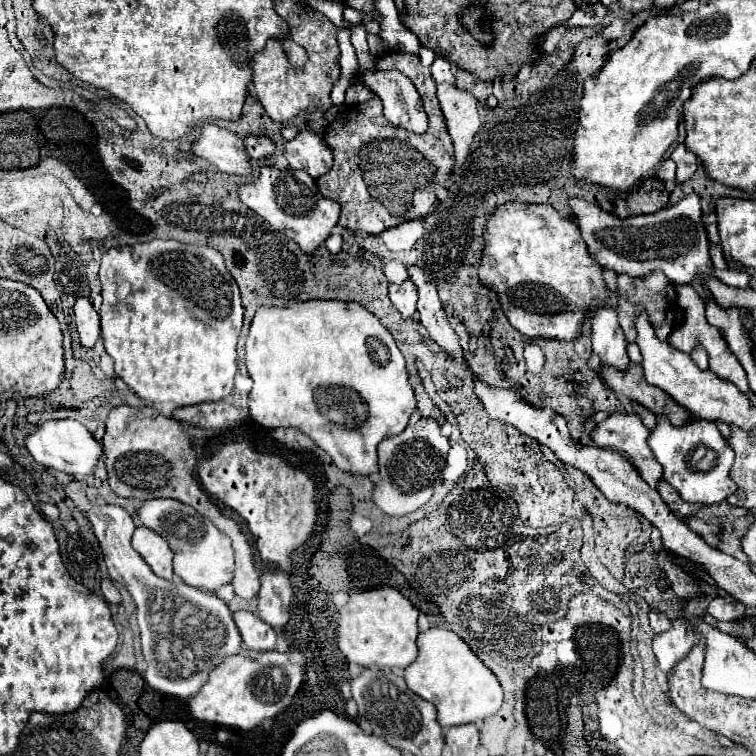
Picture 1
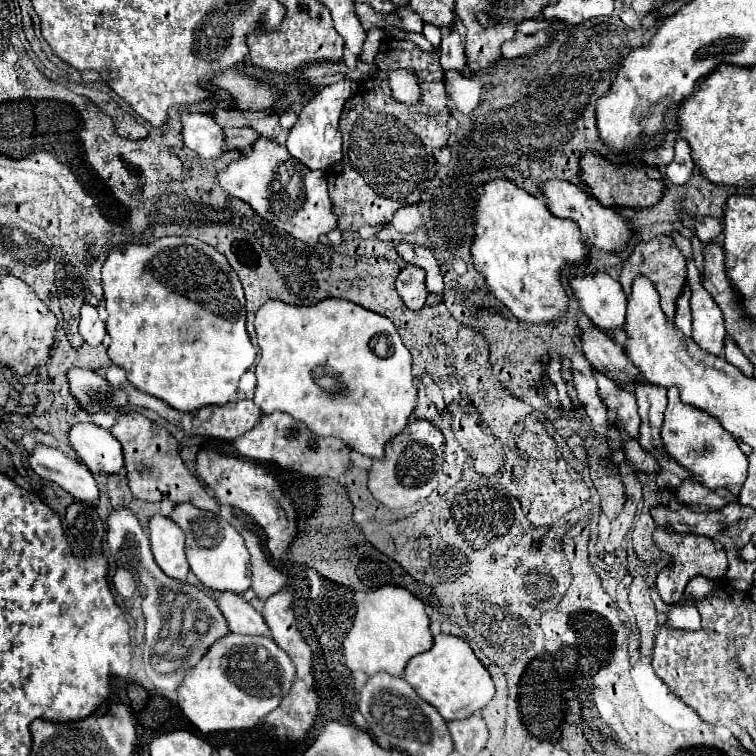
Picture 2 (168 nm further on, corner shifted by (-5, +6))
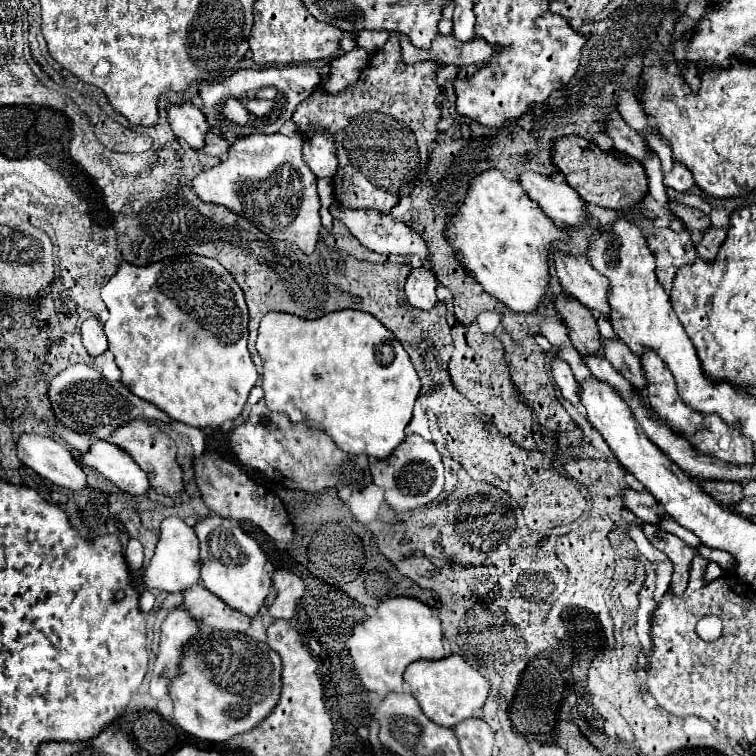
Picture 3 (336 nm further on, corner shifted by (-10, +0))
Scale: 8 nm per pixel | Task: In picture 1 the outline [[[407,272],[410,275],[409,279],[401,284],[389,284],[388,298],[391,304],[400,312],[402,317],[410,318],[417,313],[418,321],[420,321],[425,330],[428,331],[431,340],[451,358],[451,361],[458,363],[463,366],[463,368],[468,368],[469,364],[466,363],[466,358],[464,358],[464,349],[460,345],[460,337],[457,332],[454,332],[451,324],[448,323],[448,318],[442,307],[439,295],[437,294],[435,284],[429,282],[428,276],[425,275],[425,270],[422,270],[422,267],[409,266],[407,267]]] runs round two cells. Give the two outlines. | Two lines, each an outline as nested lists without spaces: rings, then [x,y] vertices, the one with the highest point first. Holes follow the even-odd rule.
[[[409,266],[407,272],[410,275],[409,279],[414,282],[417,289],[418,321],[428,331],[431,340],[451,358],[451,361],[458,363],[463,368],[468,368],[469,364],[466,363],[466,358],[464,358],[464,349],[460,345],[460,337],[448,323],[435,284],[429,282],[422,267]]]
[[[407,279],[401,284],[389,284],[388,298],[402,317],[410,318],[417,313],[418,294],[412,280]]]

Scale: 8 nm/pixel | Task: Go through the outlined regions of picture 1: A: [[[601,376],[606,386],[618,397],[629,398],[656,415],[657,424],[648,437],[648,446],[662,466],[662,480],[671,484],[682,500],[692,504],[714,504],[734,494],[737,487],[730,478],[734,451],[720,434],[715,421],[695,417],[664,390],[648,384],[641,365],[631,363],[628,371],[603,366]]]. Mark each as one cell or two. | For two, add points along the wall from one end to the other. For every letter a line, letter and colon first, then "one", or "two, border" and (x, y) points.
A: two, border (656, 416), (661, 414), (673, 425), (677, 426), (681, 426), (695, 418)

